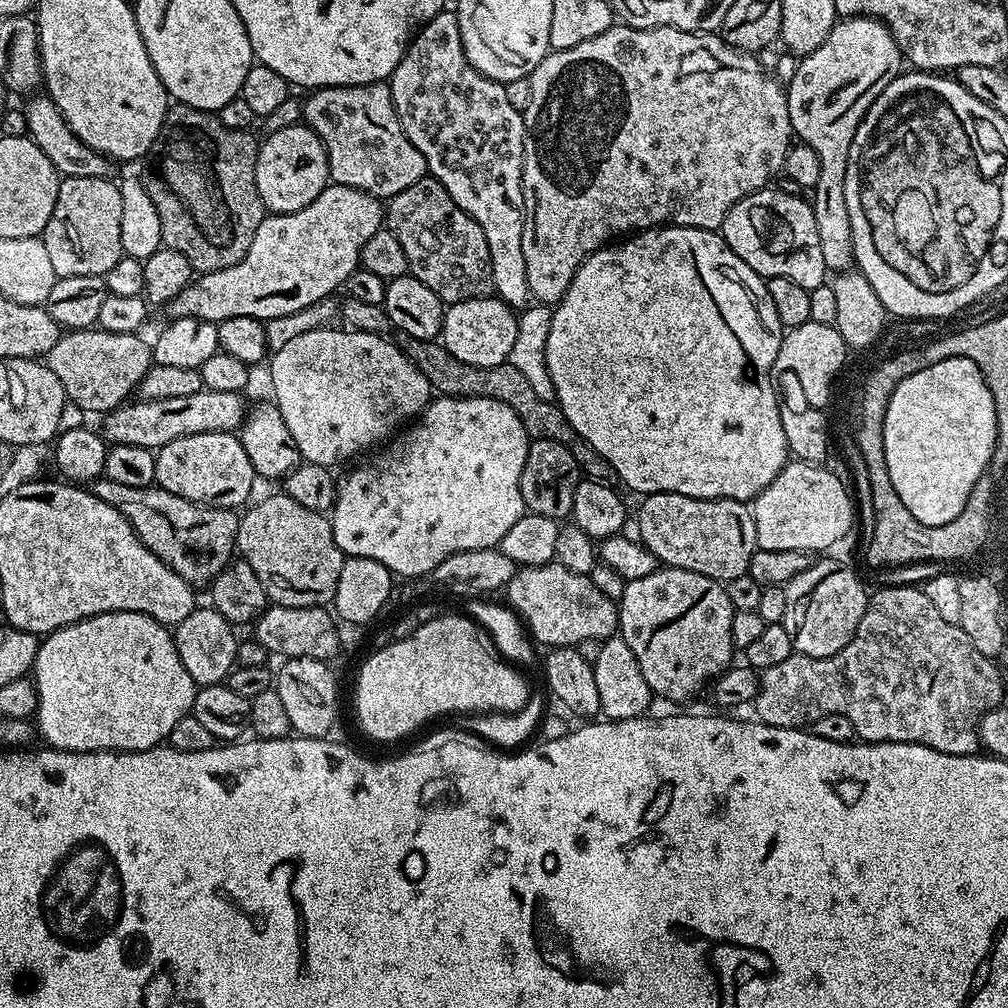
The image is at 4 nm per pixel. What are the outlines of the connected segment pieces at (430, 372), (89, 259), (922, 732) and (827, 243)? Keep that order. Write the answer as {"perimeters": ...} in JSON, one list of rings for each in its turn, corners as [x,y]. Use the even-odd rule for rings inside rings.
{"perimeters":[[[[401,335],[399,339],[400,349],[408,355],[410,362],[414,362],[414,366],[418,366],[418,370],[422,370],[426,382],[430,382],[432,389],[439,395],[463,396],[465,400],[494,398],[498,402],[510,406],[510,410],[514,410],[514,414],[518,414],[522,426],[532,440],[562,442],[562,446],[566,446],[566,450],[570,450],[570,454],[574,454],[574,462],[578,462],[581,473],[587,479],[602,482],[611,488],[617,487],[618,481],[614,466],[610,466],[610,462],[606,462],[606,458],[602,458],[602,454],[598,454],[598,450],[591,448],[576,433],[574,426],[570,426],[570,422],[566,422],[566,414],[562,414],[559,404],[538,398],[538,395],[534,394],[533,387],[526,382],[525,375],[515,366],[510,363],[489,368],[470,366],[470,362],[458,362],[458,358],[454,358],[454,354],[450,354],[450,350],[446,350],[443,343],[436,340],[419,340],[406,335]]],[[[65,176],[58,186],[58,198],[54,202],[54,210],[50,214],[50,222],[46,222],[42,239],[46,251],[50,254],[50,263],[54,265],[56,277],[78,278],[78,274],[104,276],[124,255],[122,250],[122,194],[120,185],[108,176],[102,178],[78,178]]],[[[880,586],[878,588],[876,593],[873,591],[868,597],[868,605],[862,614],[862,622],[858,622],[858,630],[854,634],[854,638],[846,647],[838,650],[838,654],[834,654],[830,658],[810,658],[809,656],[793,654],[790,658],[786,658],[786,662],[778,662],[778,666],[770,666],[759,673],[760,688],[756,692],[754,701],[755,719],[761,724],[804,730],[826,714],[846,714],[846,718],[850,718],[850,722],[854,726],[856,736],[861,741],[870,744],[921,744],[927,748],[955,756],[977,755],[972,748],[972,735],[978,729],[972,724],[972,714],[983,716],[989,708],[998,708],[1002,704],[1000,700],[1002,686],[1005,682],[999,674],[995,660],[988,664],[989,658],[981,659],[981,656],[976,653],[978,646],[974,646],[974,642],[970,642],[970,638],[966,638],[966,634],[961,630],[959,624],[946,622],[946,618],[942,618],[942,614],[938,614],[934,602],[930,602],[928,595],[919,587]]],[[[850,16],[837,19],[826,42],[822,42],[818,50],[803,57],[797,64],[800,65],[797,66],[792,81],[787,81],[786,84],[792,131],[799,143],[810,146],[810,150],[818,154],[818,163],[822,166],[822,171],[818,174],[818,182],[810,192],[810,203],[818,227],[819,242],[822,243],[824,267],[830,272],[844,272],[855,261],[850,210],[846,207],[846,166],[850,162],[850,146],[854,142],[854,134],[862,118],[868,113],[878,94],[882,94],[882,90],[886,90],[886,86],[894,82],[896,76],[901,75],[900,48],[881,20],[873,20],[871,16]]]]}

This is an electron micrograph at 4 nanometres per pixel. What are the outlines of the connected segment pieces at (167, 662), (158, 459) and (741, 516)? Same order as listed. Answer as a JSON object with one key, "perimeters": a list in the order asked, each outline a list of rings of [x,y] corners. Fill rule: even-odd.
{"perimeters":[[[[107,612],[101,616],[92,616],[89,620],[80,620],[76,624],[59,628],[57,632],[47,633],[40,640],[40,649],[30,676],[35,683],[38,694],[38,704],[34,717],[35,727],[38,729],[39,735],[40,732],[44,735],[43,743],[47,747],[60,748],[64,752],[141,752],[163,745],[168,739],[170,730],[174,730],[174,725],[183,716],[191,713],[198,687],[194,678],[190,678],[186,666],[182,666],[182,658],[178,658],[173,633],[154,618],[143,616],[137,612]]],[[[230,432],[186,434],[186,438],[174,438],[174,442],[166,442],[166,446],[155,453],[155,464],[154,480],[159,487],[165,488],[170,494],[178,494],[178,498],[186,498],[190,502],[211,508],[239,509],[249,499],[247,496],[251,494],[252,487],[258,483],[254,466],[250,466],[250,458],[246,458],[246,450],[242,450],[239,435]]],[[[650,492],[643,497],[644,500],[640,504],[640,513],[635,513],[634,524],[636,520],[636,528],[638,533],[638,539],[640,543],[647,546],[656,556],[657,561],[661,565],[670,568],[681,568],[687,572],[693,572],[694,574],[702,574],[706,578],[711,580],[719,580],[721,582],[727,582],[730,578],[738,578],[739,576],[746,576],[748,574],[748,567],[750,566],[750,558],[756,552],[756,527],[754,526],[754,518],[752,517],[751,507],[743,500],[703,500],[702,498],[690,498],[686,494],[674,494],[673,492]]]]}

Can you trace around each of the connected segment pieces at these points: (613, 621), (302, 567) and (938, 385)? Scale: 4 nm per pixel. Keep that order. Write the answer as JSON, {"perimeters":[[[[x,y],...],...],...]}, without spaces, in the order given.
{"perimeters":[[[[555,562],[529,568],[517,567],[514,578],[508,583],[506,595],[508,595],[507,607],[520,617],[531,639],[537,645],[574,646],[586,638],[594,638],[603,642],[617,631],[620,622],[620,609],[617,601],[606,598],[606,594],[602,594],[602,590],[594,586],[591,575],[574,574],[574,570],[566,570],[566,566]]],[[[283,494],[264,496],[257,504],[251,504],[240,516],[236,552],[250,562],[250,570],[258,574],[258,582],[262,582],[269,601],[287,608],[331,605],[336,599],[338,574],[342,574],[346,559],[334,540],[331,519],[325,513],[306,510],[302,502],[294,502],[294,498]]],[[[946,358],[942,362],[934,362],[934,366],[926,366],[926,370],[918,370],[918,374],[910,374],[894,386],[894,394],[890,394],[890,402],[886,406],[884,419],[884,438],[882,447],[886,454],[886,470],[890,470],[890,482],[894,482],[894,490],[898,490],[898,498],[902,498],[902,506],[918,518],[926,526],[946,526],[946,522],[954,522],[954,518],[961,514],[963,507],[972,495],[975,483],[982,478],[980,468],[984,468],[984,460],[988,460],[988,452],[992,452],[992,425],[996,423],[995,402],[988,383],[984,380],[982,370],[970,362],[970,358]]]]}

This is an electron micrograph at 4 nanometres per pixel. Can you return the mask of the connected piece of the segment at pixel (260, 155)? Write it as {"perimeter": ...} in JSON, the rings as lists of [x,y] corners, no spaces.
{"perimeter":[[[301,122],[267,133],[263,138],[256,154],[256,185],[267,211],[297,212],[302,206],[310,206],[330,183],[328,155],[316,131]]]}

